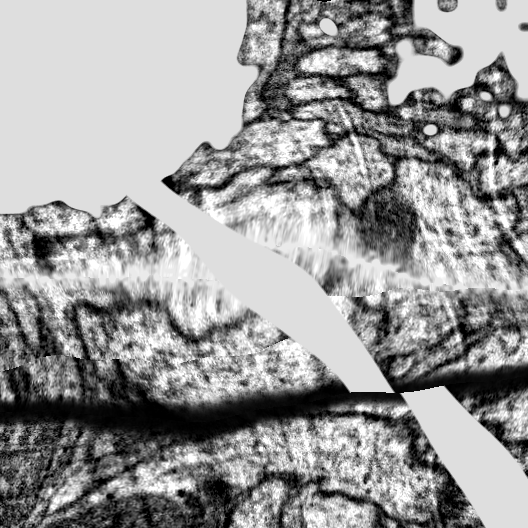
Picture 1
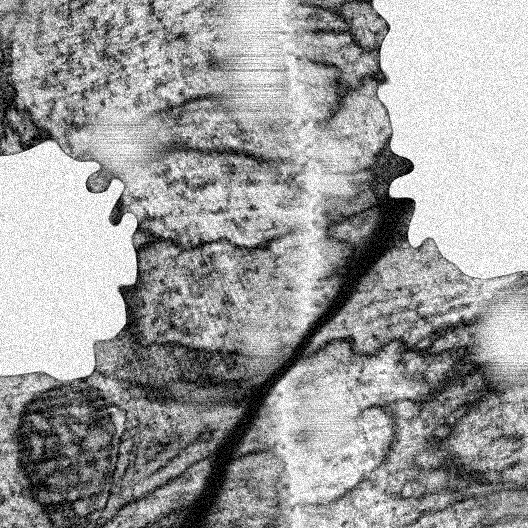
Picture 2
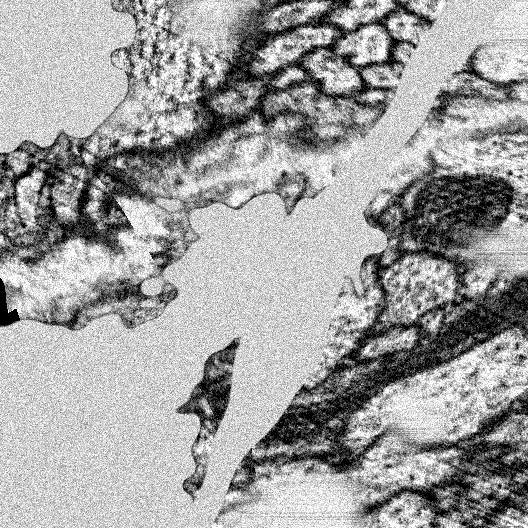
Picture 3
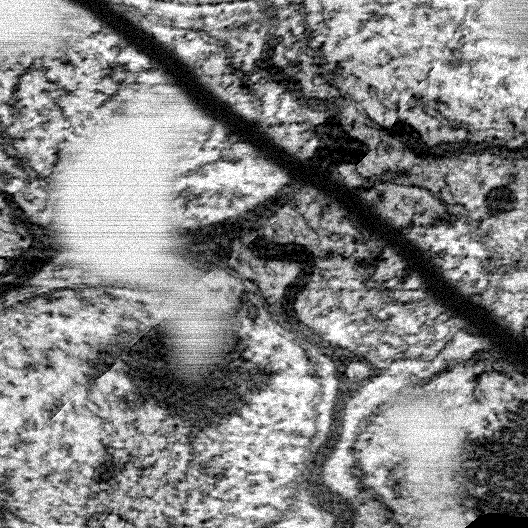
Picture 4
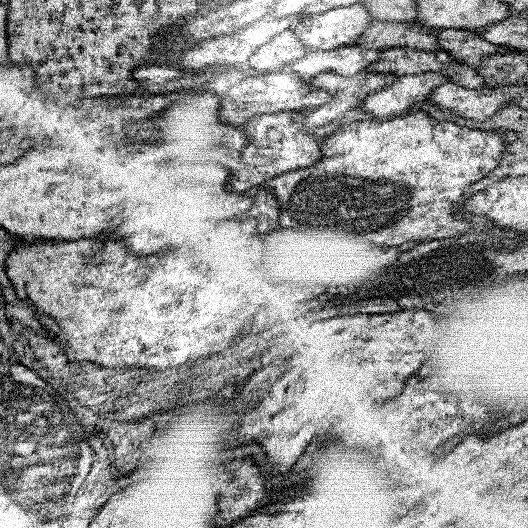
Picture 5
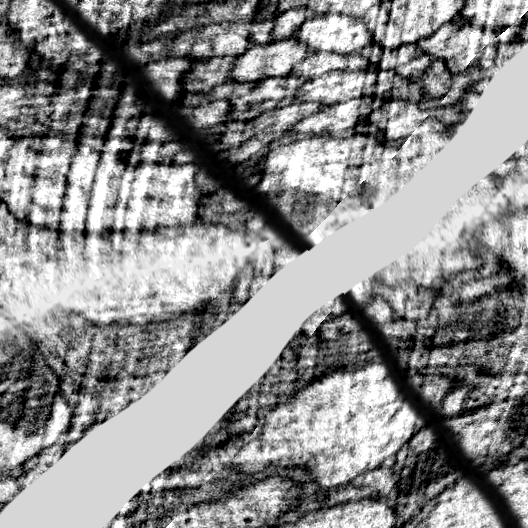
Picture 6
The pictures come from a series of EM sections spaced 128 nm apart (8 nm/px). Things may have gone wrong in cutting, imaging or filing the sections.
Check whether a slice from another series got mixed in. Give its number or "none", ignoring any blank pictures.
4

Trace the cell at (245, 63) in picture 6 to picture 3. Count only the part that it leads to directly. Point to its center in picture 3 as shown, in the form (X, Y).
(374, 44)

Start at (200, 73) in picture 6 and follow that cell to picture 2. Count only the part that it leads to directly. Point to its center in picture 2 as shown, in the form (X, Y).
(369, 25)

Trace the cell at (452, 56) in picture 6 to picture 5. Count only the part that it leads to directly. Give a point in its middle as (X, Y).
(525, 33)

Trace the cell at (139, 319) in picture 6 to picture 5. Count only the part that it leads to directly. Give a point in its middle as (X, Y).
(179, 310)

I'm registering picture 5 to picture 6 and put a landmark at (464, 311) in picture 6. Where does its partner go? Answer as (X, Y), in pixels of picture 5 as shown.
(419, 265)

